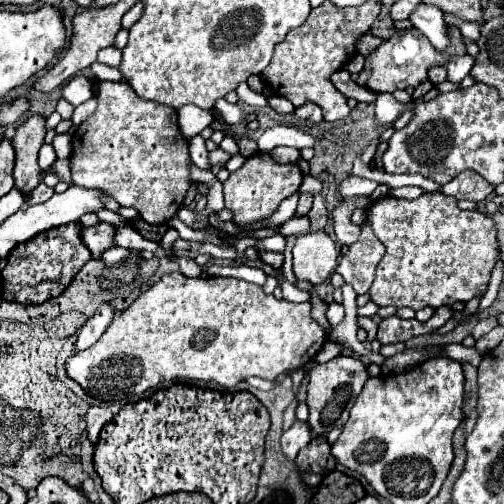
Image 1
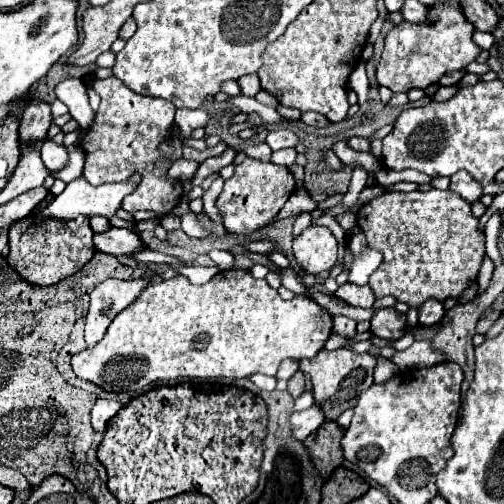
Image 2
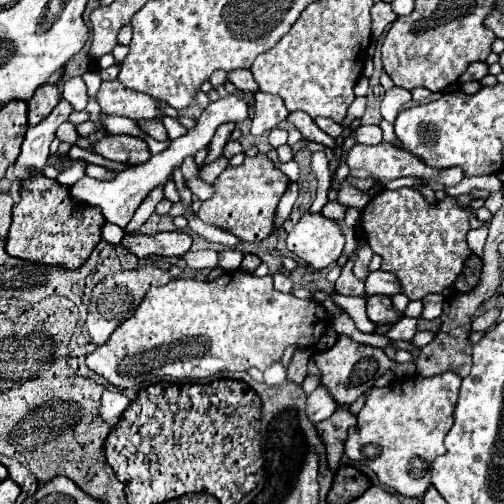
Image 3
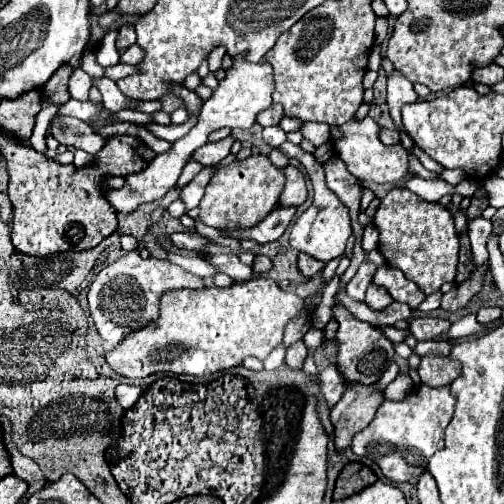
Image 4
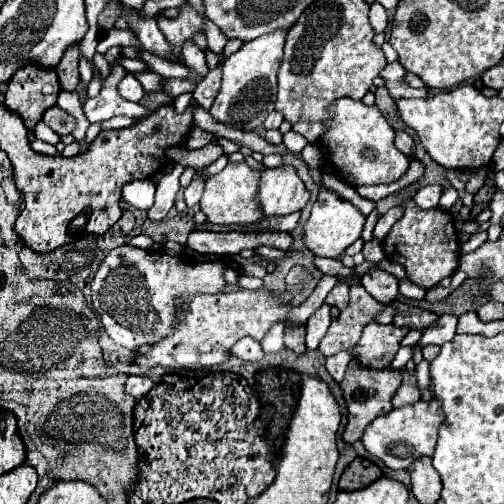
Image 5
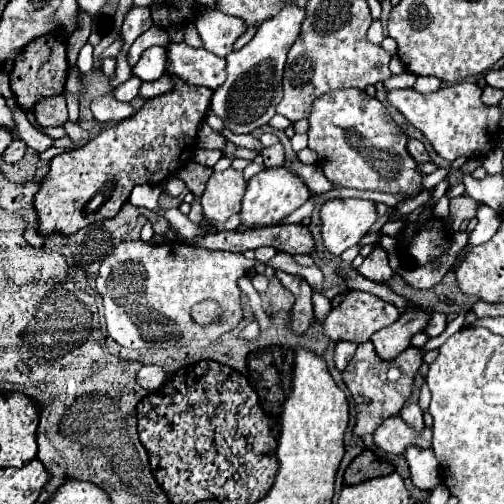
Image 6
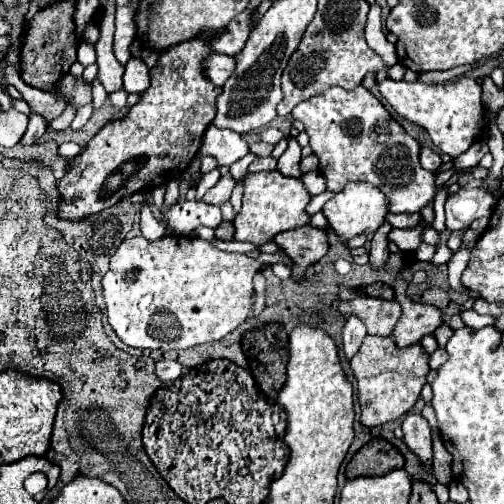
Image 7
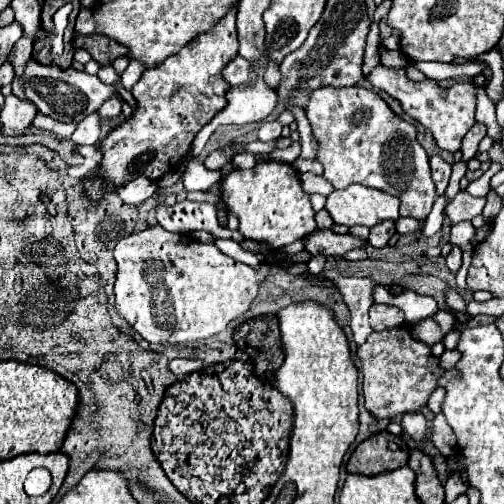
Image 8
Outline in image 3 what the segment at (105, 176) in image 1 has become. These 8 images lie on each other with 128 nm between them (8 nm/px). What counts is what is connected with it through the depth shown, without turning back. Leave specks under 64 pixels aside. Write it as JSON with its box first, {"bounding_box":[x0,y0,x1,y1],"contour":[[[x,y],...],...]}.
{"bounding_box":[96,80,162,120],"contour":[[[118,80],[102,82],[96,100],[102,106],[104,114],[118,114],[128,116],[132,120],[144,120],[144,118],[162,118],[158,112],[158,102],[146,94],[134,92],[124,88]]]}

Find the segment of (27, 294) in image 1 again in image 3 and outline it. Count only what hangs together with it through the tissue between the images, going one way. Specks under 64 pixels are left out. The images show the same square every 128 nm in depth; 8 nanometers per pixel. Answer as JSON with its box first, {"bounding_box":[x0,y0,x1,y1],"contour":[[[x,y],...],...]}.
{"bounding_box":[6,172,106,268],"contour":[[[34,172],[28,180],[20,182],[20,200],[12,208],[6,252],[32,262],[78,268],[102,240],[102,224],[106,224],[106,220],[98,208],[74,204],[68,196],[68,186],[46,178],[42,172]]]}

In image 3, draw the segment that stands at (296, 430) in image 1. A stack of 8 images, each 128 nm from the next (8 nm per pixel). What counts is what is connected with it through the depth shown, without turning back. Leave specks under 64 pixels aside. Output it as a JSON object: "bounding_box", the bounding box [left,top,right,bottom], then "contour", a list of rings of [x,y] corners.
{"bounding_box":[308,384,336,422],"contour":[[[320,384],[310,396],[308,396],[308,418],[312,422],[322,422],[332,416],[336,410],[336,402],[332,396],[328,396],[328,390]]]}

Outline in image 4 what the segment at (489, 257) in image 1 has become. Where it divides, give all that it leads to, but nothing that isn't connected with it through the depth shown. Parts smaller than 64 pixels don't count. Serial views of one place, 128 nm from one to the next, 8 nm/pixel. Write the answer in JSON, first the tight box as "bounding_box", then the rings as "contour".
{"bounding_box":[374,188,458,294],"contour":[[[392,188],[380,202],[374,226],[380,230],[378,248],[386,264],[402,270],[424,294],[438,292],[444,282],[454,282],[458,266],[458,232],[454,230],[452,214],[442,204],[424,202],[408,188]]]}

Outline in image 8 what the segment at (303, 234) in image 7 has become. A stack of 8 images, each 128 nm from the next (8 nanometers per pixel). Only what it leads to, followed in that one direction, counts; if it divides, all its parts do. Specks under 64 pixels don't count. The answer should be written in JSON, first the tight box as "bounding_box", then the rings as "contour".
{"bounding_box":[306,230,368,256],"contour":[[[314,230],[306,236],[306,250],[316,256],[344,256],[344,252],[354,248],[366,248],[368,240],[352,236],[352,234],[336,234],[332,230]]]}

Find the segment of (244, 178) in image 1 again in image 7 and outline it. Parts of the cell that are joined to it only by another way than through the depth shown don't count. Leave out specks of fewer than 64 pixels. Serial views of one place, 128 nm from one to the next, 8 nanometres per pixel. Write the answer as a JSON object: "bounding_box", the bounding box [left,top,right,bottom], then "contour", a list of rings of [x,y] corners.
{"bounding_box":[204,174,236,206],"contour":[[[228,174],[228,176],[222,176],[222,178],[218,180],[218,184],[204,194],[204,202],[220,206],[222,202],[226,202],[226,200],[230,198],[234,186],[236,186],[236,180],[234,180],[230,174]]]}

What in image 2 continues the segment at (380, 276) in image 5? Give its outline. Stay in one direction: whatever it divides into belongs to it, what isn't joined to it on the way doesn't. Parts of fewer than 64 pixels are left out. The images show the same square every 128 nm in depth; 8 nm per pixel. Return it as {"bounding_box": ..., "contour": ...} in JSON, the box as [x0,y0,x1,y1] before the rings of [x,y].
{"bounding_box":[370,308,406,340],"contour":[[[378,308],[370,320],[372,334],[386,340],[398,340],[406,332],[406,316],[396,308]]]}

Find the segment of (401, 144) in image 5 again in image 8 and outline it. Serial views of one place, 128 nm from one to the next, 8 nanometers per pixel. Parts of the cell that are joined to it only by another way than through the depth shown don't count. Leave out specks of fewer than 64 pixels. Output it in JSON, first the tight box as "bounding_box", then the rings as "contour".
{"bounding_box":[430,156,452,194],"contour":[[[432,156],[430,158],[430,168],[432,168],[432,180],[436,184],[436,192],[444,194],[444,190],[448,186],[448,180],[450,180],[452,166],[448,162],[444,162],[440,156]]]}

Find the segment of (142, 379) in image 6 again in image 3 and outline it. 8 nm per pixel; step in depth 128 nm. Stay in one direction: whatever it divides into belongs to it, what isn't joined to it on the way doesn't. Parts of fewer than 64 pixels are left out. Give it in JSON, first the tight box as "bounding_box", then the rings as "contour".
{"bounding_box":[100,390,130,424],"contour":[[[106,390],[102,394],[102,404],[100,404],[100,416],[108,424],[116,424],[116,420],[122,416],[122,412],[130,406],[130,398],[124,396],[122,392],[110,392]]]}

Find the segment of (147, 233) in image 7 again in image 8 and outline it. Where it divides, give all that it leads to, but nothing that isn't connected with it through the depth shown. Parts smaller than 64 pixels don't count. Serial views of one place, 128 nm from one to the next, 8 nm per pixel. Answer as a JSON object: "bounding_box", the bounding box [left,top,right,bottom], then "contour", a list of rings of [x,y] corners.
{"bounding_box":[116,176,158,206],"contour":[[[138,176],[138,178],[134,178],[134,180],[126,182],[126,184],[116,186],[118,196],[120,196],[124,202],[134,204],[134,206],[140,206],[140,204],[142,204],[146,198],[150,198],[156,190],[158,190],[156,182],[148,180],[146,176]]]}

